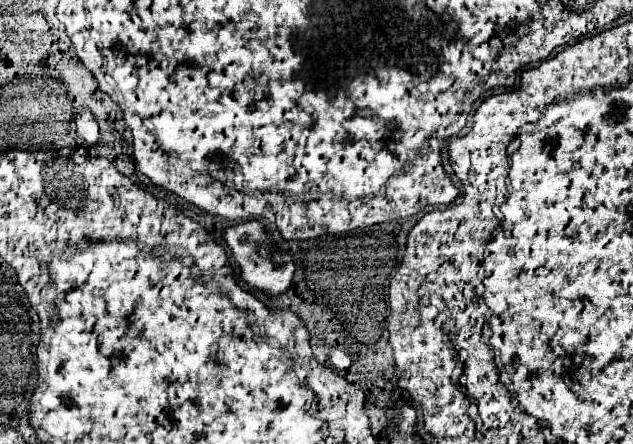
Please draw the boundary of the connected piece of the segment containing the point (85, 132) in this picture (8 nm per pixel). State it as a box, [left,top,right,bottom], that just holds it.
[76,110,98,148]

